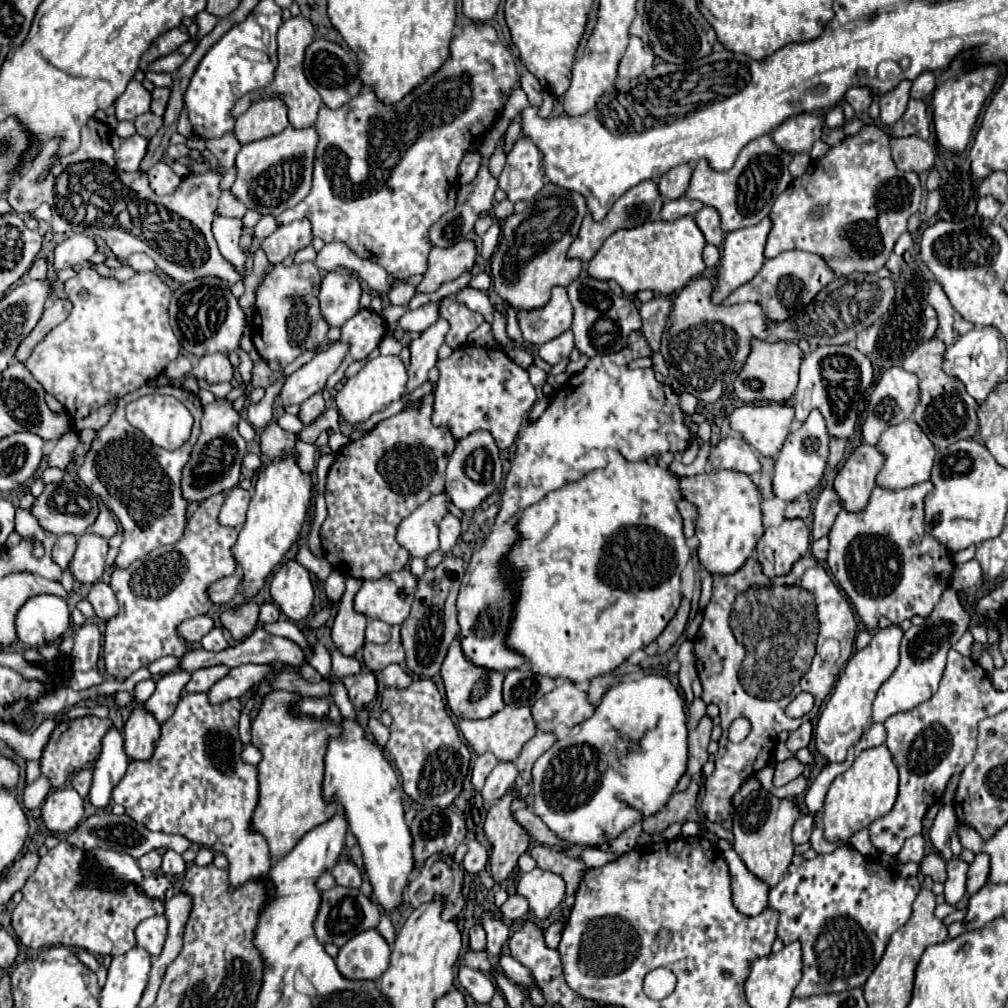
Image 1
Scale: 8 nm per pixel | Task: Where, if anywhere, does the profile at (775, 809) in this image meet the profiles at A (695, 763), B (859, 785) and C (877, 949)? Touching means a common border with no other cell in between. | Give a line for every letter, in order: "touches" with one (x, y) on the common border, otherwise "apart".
A: apart
B: apart
C: touches (782, 876)

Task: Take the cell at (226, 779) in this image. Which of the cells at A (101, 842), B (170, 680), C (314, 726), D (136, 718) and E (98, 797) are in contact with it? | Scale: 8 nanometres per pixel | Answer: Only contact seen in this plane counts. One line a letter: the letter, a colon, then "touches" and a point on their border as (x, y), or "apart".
A: touches (160, 831)
B: touches (174, 708)
C: touches (252, 817)
D: touches (153, 749)
E: touches (119, 779)

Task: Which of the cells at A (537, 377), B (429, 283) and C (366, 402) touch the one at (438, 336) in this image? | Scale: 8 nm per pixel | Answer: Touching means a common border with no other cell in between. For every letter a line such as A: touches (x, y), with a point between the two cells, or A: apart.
A: apart
B: apart
C: touches (407, 375)

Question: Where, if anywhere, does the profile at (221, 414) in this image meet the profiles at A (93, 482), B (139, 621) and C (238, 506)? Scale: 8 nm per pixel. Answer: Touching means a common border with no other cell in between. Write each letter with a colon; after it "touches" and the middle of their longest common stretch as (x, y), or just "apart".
A: touches (189, 459)
B: touches (209, 496)
C: touches (232, 487)

